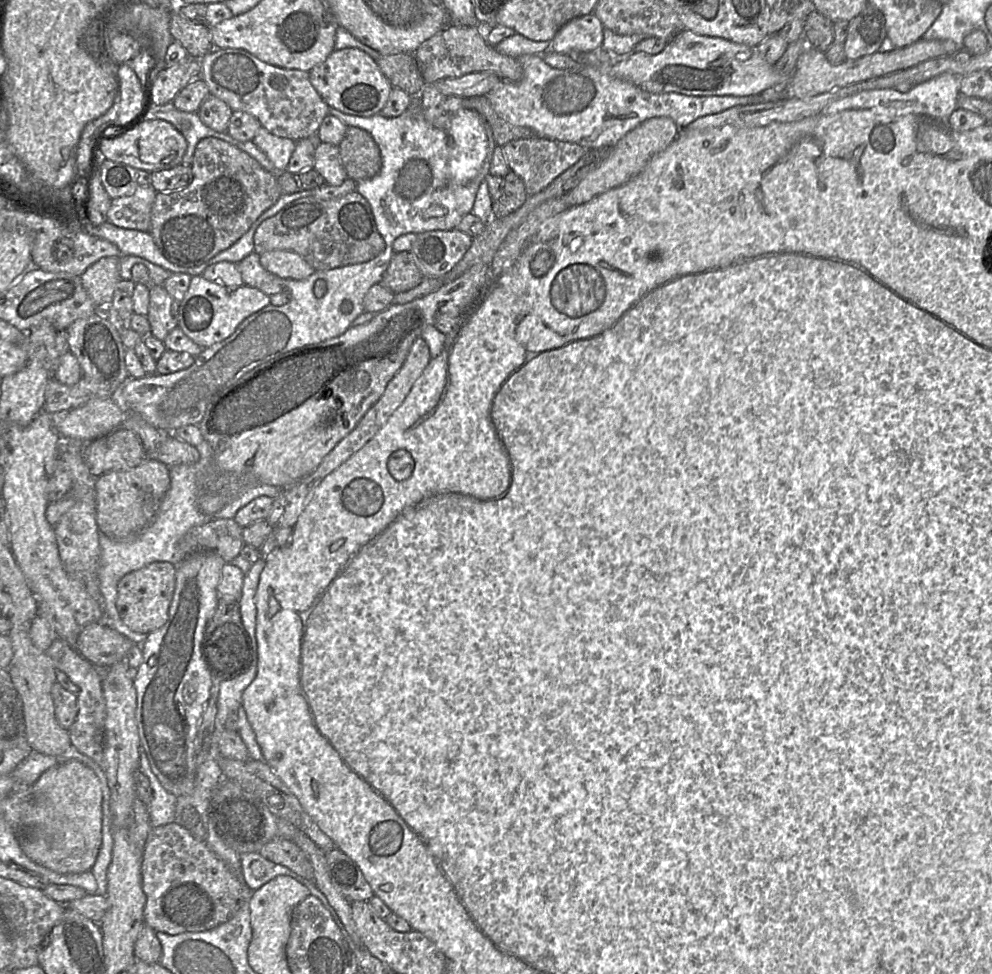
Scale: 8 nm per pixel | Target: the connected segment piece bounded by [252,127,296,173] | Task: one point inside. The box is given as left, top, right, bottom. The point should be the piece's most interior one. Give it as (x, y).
(278, 149)

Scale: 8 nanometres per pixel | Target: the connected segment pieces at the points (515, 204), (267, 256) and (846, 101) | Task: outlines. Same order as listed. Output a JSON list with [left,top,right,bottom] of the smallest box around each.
[[492,170,529,218],[260,250,316,280],[821,73,960,120]]

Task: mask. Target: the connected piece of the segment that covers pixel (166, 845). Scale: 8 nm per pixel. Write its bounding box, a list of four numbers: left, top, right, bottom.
[141,822,253,935]

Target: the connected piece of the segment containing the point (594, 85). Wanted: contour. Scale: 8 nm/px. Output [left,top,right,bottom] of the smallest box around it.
[485,28,785,150]

